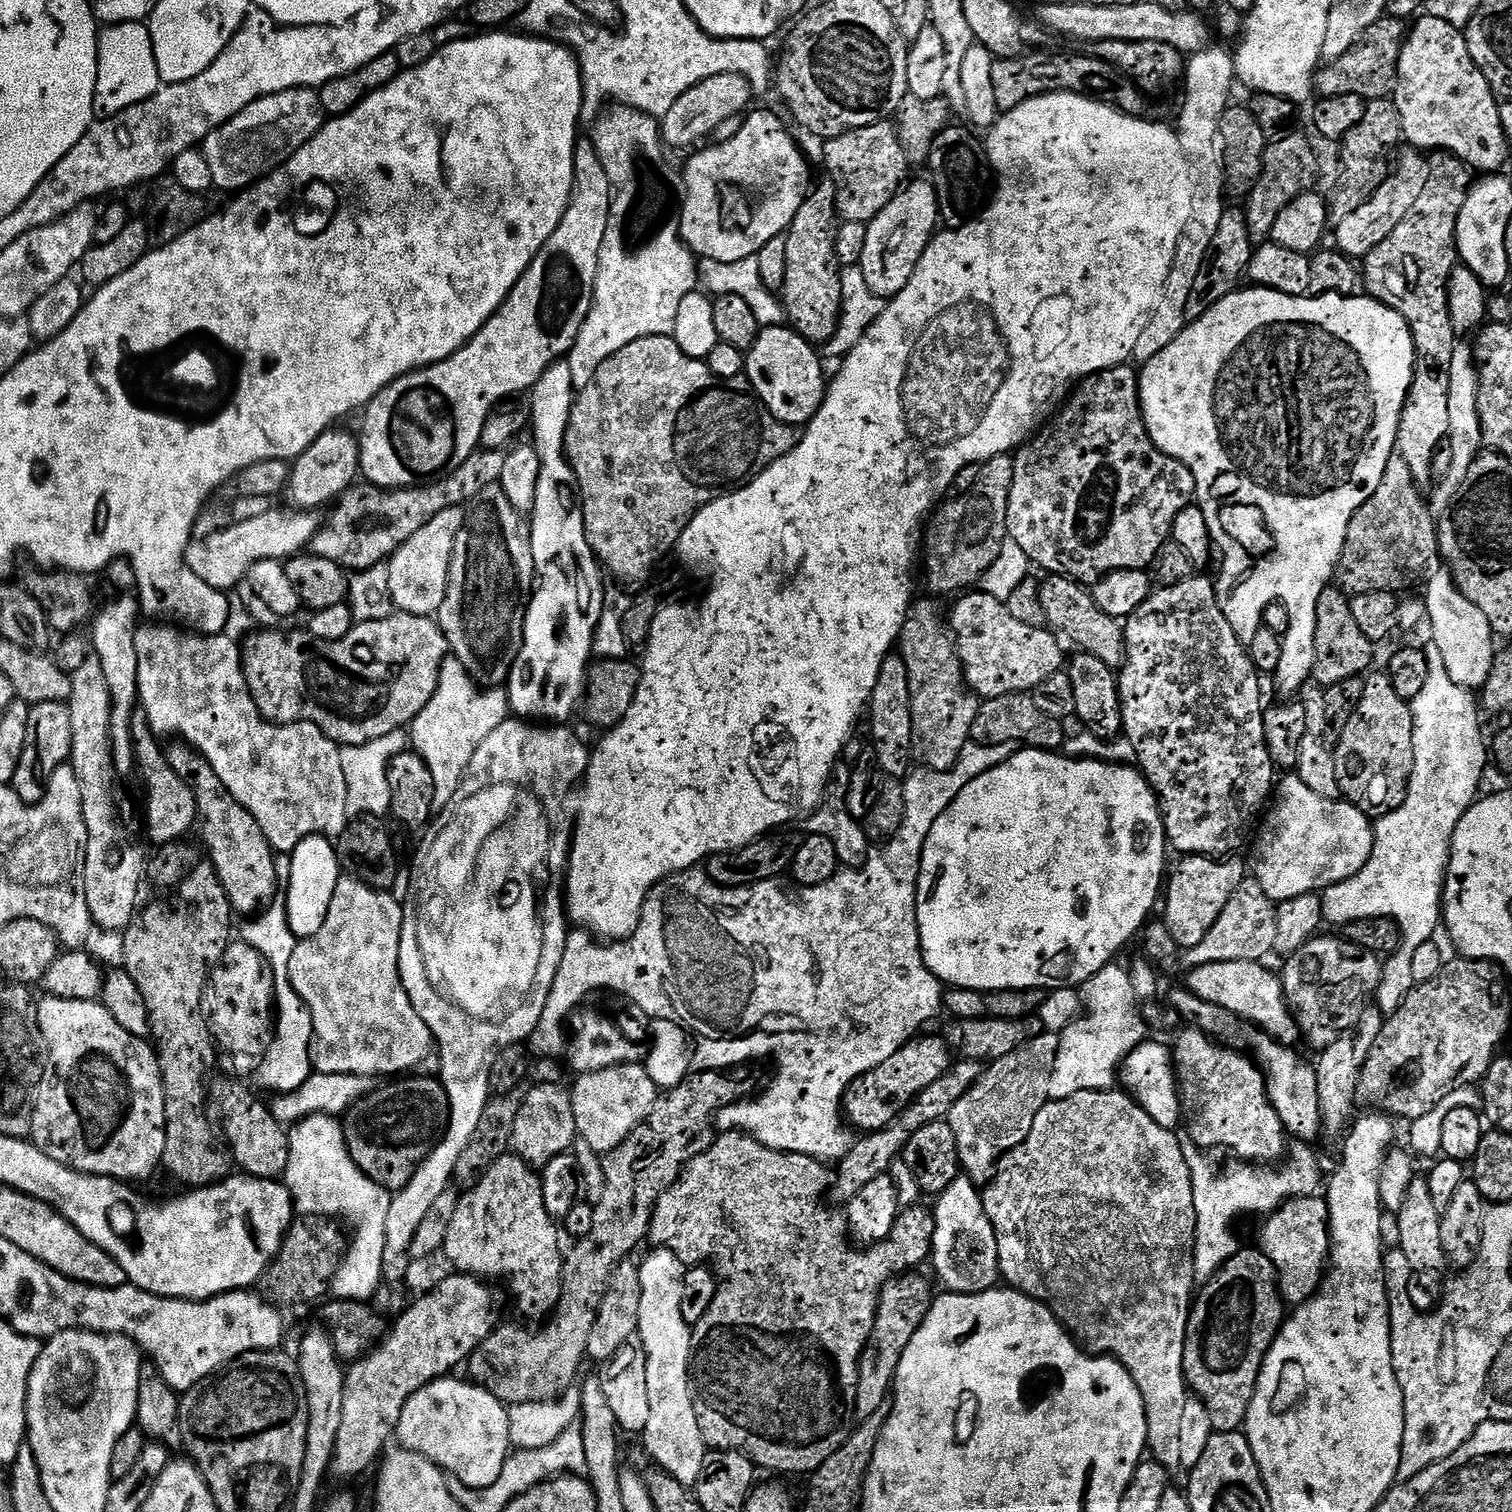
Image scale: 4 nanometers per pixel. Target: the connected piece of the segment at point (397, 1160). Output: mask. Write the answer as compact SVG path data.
M415 1076L385 1083L388 1084L385 1088L384 1085L377 1086L342 1117L350 1158L354 1158L358 1170L362 1170L366 1178L393 1194L407 1186L410 1178L414 1178L416 1165L421 1164L434 1151L436 1143L444 1139L450 1118L450 1102L439 1079Z

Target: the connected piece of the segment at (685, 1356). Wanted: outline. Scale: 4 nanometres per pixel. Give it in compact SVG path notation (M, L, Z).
M657 1247L644 1261L639 1261L640 1270L640 1327L638 1334L644 1343L646 1358L646 1391L650 1394L650 1422L642 1433L643 1451L650 1457L651 1463L672 1476L680 1484L694 1486L702 1474L706 1455L706 1445L702 1430L698 1430L698 1418L692 1405L692 1385L690 1383L690 1365L692 1363L692 1328L682 1318L682 1280L685 1265L669 1248Z

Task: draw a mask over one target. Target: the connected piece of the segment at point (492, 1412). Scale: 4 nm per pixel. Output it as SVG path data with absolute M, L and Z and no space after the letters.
M445 1378L427 1384L406 1402L396 1427L399 1447L422 1454L445 1473L457 1475L468 1487L490 1487L509 1458L508 1408L477 1384Z

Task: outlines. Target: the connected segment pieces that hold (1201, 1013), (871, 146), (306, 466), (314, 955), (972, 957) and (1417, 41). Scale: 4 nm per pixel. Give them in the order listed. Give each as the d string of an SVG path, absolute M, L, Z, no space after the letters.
M1180 986L1169 994L1168 1000L1172 1008L1185 1020L1185 1025L1191 1026L1195 1031L1237 1050L1247 1049L1247 1044L1253 1048L1255 1059L1264 1073L1268 1085L1268 1100L1274 1106L1278 1118L1284 1123L1287 1135L1300 1142L1312 1142L1319 1132L1322 1132L1322 1117L1320 1115L1320 1094L1318 1092L1318 1078L1315 1067L1307 1064L1295 1051L1279 1040L1273 1039L1263 1030L1257 1030L1251 1023L1245 1022L1230 1010L1222 1010L1222 1006L1214 1006L1202 1002L1187 987Z
M881 122L831 137L824 148L827 179L836 188L836 210L841 221L867 225L895 198L910 171L895 123Z
M333 426L328 431L323 432L303 454L291 461L288 474L288 484L282 493L283 499L288 499L287 507L301 512L320 510L323 504L331 505L340 499L349 488L357 483L360 471L360 441L357 433L347 432L344 426Z
M341 875L318 934L291 949L290 982L312 1015L315 1071L392 1078L416 1070L411 1068L418 1067L431 1048L433 1051L430 1030L418 1018L400 981L398 942L403 903L392 894L372 888L357 876Z
M1021 747L1004 764L986 770L986 774L967 784L962 794L958 794L958 798L954 798L951 806L944 811L942 818L934 822L930 838L926 838L916 887L918 930L926 966L945 985L978 990L985 994L1015 988L1055 990L1082 986L1094 978L1098 970L1113 963L1119 957L1116 955L1135 936L1137 939L1141 935L1142 929L1149 923L1148 915L1155 908L1157 911L1169 871L1168 852L1170 845L1168 835L1164 832L1164 817L1160 815L1160 801L1139 767L1127 763L1073 758L1056 750Z
M1421 15L1407 33L1402 54L1398 58L1398 82L1394 99L1402 118L1404 140L1416 150L1439 150L1457 156L1469 169L1480 174L1496 174L1508 160L1509 137L1504 135L1500 107L1491 86L1480 72L1480 67L1470 58L1468 44L1461 29L1442 22L1442 18Z

